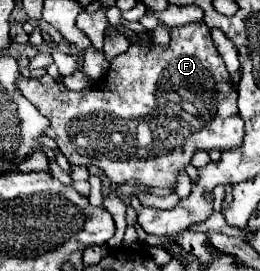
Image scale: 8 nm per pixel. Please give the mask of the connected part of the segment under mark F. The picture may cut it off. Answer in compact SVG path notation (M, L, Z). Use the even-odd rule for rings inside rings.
M192 22L172 28L170 36L172 40L166 50L152 46L148 48L148 52L144 52L144 48L130 46L124 54L110 60L110 70L104 76L104 88L102 84L98 84L92 90L72 92L66 86L56 84L54 78L46 74L40 78L20 76L16 80L20 94L24 94L24 98L28 98L38 108L38 112L50 120L50 126L44 130L44 134L58 144L70 164L94 164L102 168L104 174L116 184L124 184L136 178L146 186L170 188L176 182L176 174L184 172L196 150L208 152L216 148L224 152L240 146L244 138L244 120L240 118L236 106L238 92L230 82L224 60L214 48L208 26L204 22ZM130 122L146 122L152 132L152 142L140 144L138 126L128 126Z

